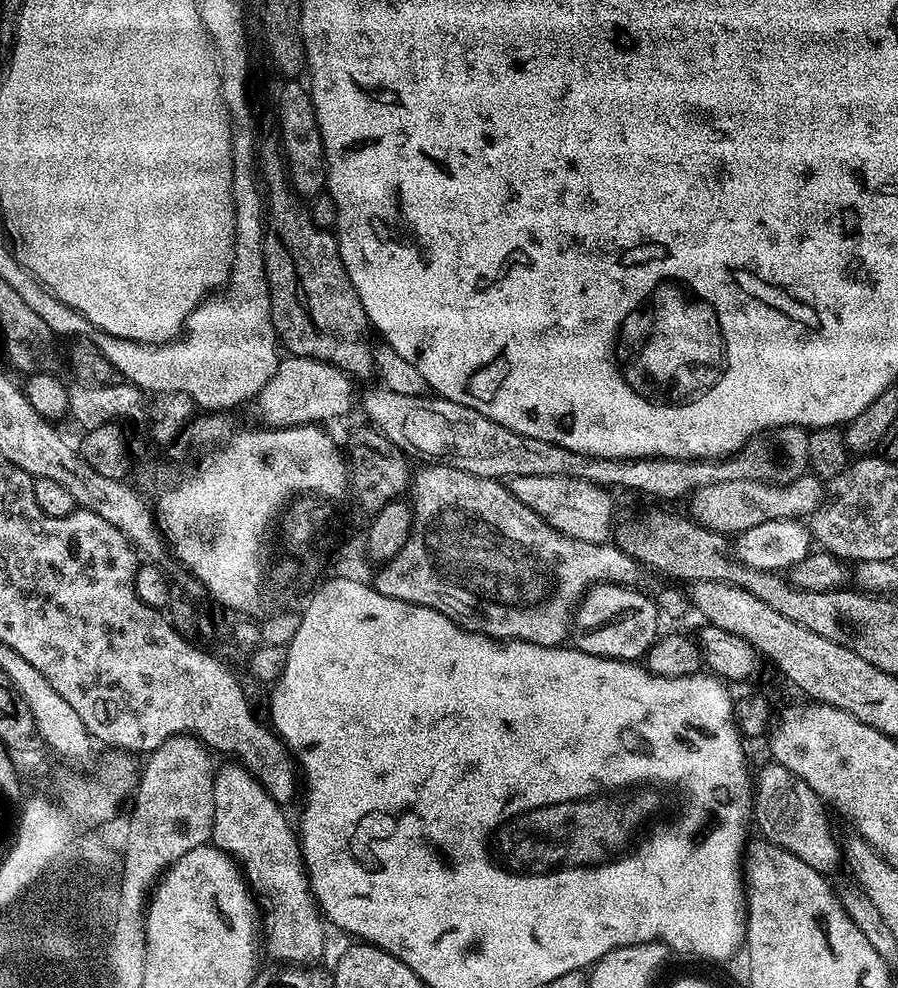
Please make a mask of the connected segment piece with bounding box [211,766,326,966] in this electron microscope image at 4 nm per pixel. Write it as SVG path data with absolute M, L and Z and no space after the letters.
M245 767L236 770L215 771L214 822L211 843L234 857L242 865L246 879L262 897L266 909L266 952L288 966L312 966L324 952L324 928L326 920L312 893L312 882L304 867L304 854L300 847L297 829L284 817L285 809L270 798L270 794Z

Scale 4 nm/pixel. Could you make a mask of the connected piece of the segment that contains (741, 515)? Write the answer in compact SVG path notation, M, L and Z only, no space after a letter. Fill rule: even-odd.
M810 472L786 484L760 480L727 480L712 483L691 494L690 516L695 523L711 532L739 534L762 522L811 517L813 510L820 504L823 489L820 478Z

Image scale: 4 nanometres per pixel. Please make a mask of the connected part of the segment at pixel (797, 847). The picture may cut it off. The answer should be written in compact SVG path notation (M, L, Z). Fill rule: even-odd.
M775 762L755 773L754 776L754 824L760 827L759 835L768 843L794 854L794 858L802 858L806 866L814 866L814 870L832 874L842 864L842 844L836 841L832 833L832 824L828 821L829 809L798 774L790 774L786 766Z

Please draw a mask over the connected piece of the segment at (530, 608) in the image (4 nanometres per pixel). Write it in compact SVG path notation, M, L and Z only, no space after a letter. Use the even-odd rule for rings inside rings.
M428 462L420 473L413 475L410 480L410 507L412 510L412 529L408 535L406 546L396 555L395 560L389 560L379 569L374 579L374 587L386 598L398 598L402 602L410 602L427 608L437 608L439 612L454 614L457 621L463 622L472 632L481 632L484 636L491 636L497 640L525 640L538 646L547 648L561 647L570 636L570 619L580 597L592 587L593 584L622 584L635 585L638 565L630 559L615 543L591 544L570 538L558 530L554 530L542 518L538 518L532 510L522 506L514 498L509 489L499 480L478 478L474 474L466 474L466 470L454 470L454 466Z

